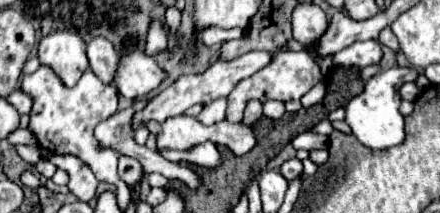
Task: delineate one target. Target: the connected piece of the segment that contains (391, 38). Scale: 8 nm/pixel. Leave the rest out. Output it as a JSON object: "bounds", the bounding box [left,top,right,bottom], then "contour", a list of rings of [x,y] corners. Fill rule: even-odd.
{"bounds":[379,29,399,53],"contour":[[[385,29],[385,31],[381,31],[381,35],[379,35],[379,41],[383,43],[383,45],[387,45],[393,53],[399,53],[399,43],[397,43],[397,37],[393,35],[393,31],[391,29]]]}

